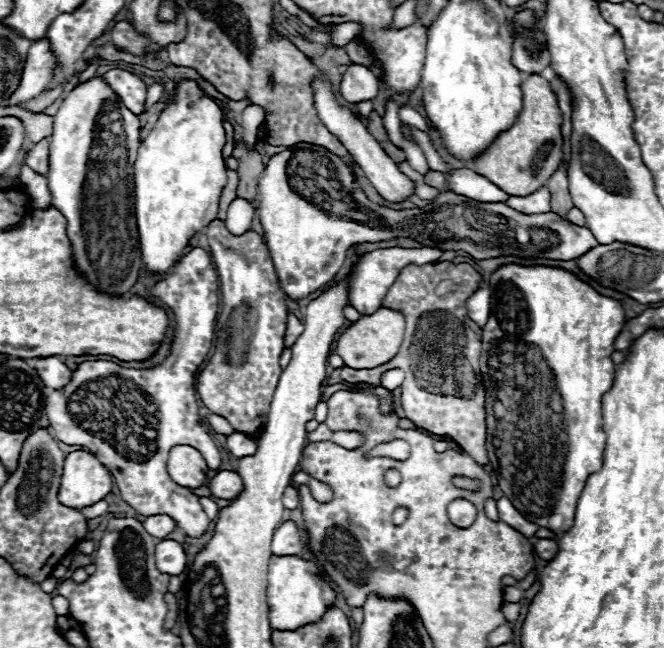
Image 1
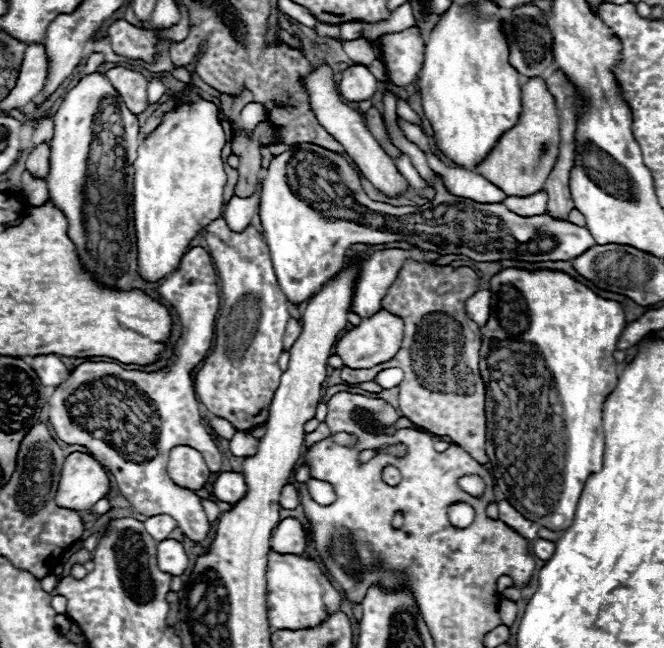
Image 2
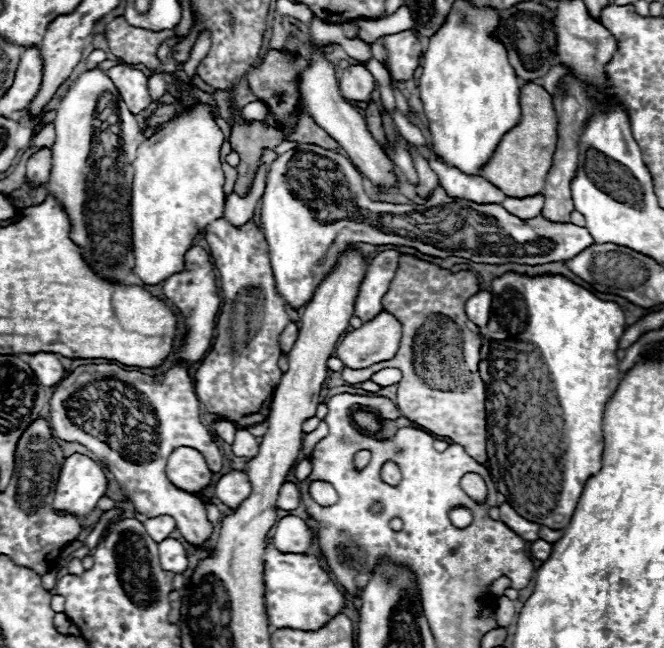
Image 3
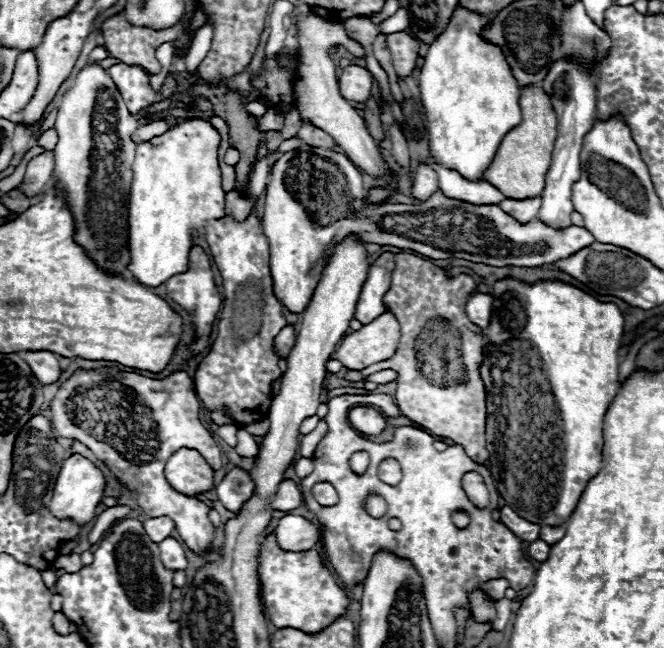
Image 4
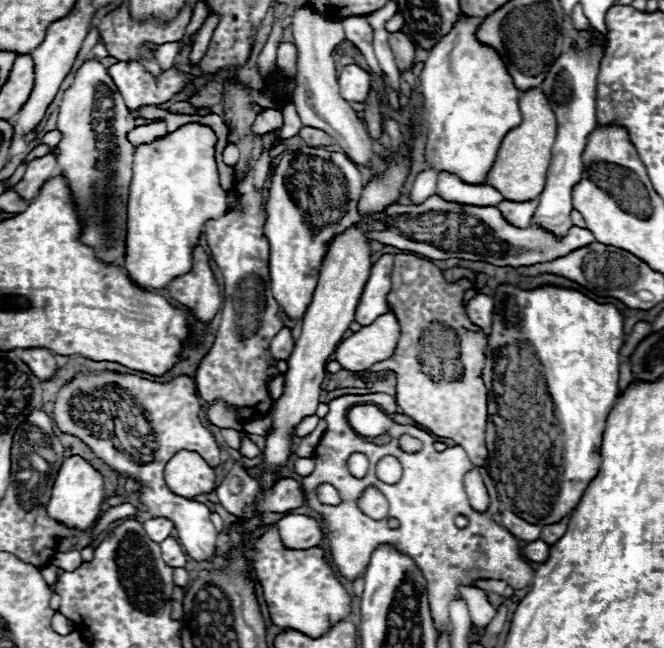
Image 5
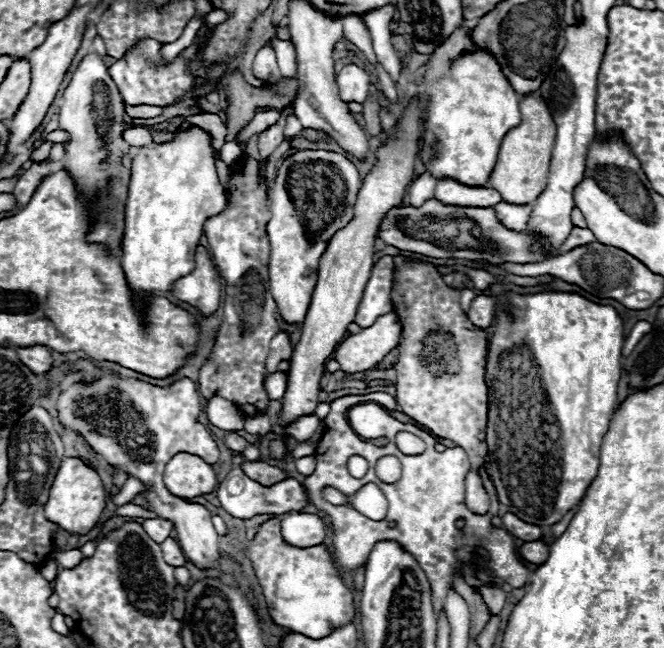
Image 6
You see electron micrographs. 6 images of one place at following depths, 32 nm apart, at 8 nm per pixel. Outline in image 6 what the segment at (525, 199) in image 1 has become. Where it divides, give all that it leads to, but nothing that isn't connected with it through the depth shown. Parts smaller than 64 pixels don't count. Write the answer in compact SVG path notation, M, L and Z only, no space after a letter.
M494 204L492 210L496 212L496 218L502 226L510 228L510 230L524 230L528 224L528 216L530 216L530 206L516 206L516 204Z

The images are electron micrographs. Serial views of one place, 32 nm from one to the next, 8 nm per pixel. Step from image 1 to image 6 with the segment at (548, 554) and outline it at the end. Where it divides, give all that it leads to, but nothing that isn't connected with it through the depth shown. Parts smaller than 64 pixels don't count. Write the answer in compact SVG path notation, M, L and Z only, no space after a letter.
M542 540L538 542L526 542L518 548L518 554L522 560L532 562L532 564L542 564L548 558L548 546L542 544Z

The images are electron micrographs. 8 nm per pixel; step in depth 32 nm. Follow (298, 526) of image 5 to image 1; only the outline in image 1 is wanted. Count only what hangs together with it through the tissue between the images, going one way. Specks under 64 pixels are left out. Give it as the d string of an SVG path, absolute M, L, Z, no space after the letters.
M292 520L282 522L272 536L272 554L278 554L278 556L300 554L304 550L304 546L306 544L304 544L302 530Z

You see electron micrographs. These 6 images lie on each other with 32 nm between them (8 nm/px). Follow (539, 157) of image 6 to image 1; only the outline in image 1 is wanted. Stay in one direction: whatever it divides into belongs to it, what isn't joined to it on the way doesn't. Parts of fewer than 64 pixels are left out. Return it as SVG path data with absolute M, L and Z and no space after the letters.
M526 76L522 82L522 110L516 124L504 130L492 146L474 162L474 172L488 178L508 196L528 196L540 190L562 160L560 108L550 84L542 76Z

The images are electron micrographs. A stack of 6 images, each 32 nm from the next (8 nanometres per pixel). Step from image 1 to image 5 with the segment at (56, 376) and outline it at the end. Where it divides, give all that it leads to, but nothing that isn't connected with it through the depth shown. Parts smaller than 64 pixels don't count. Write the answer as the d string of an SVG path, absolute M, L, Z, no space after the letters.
M26 348L26 350L18 350L18 356L42 380L50 380L50 376L56 370L56 360L54 360L52 352L46 350L46 348Z

